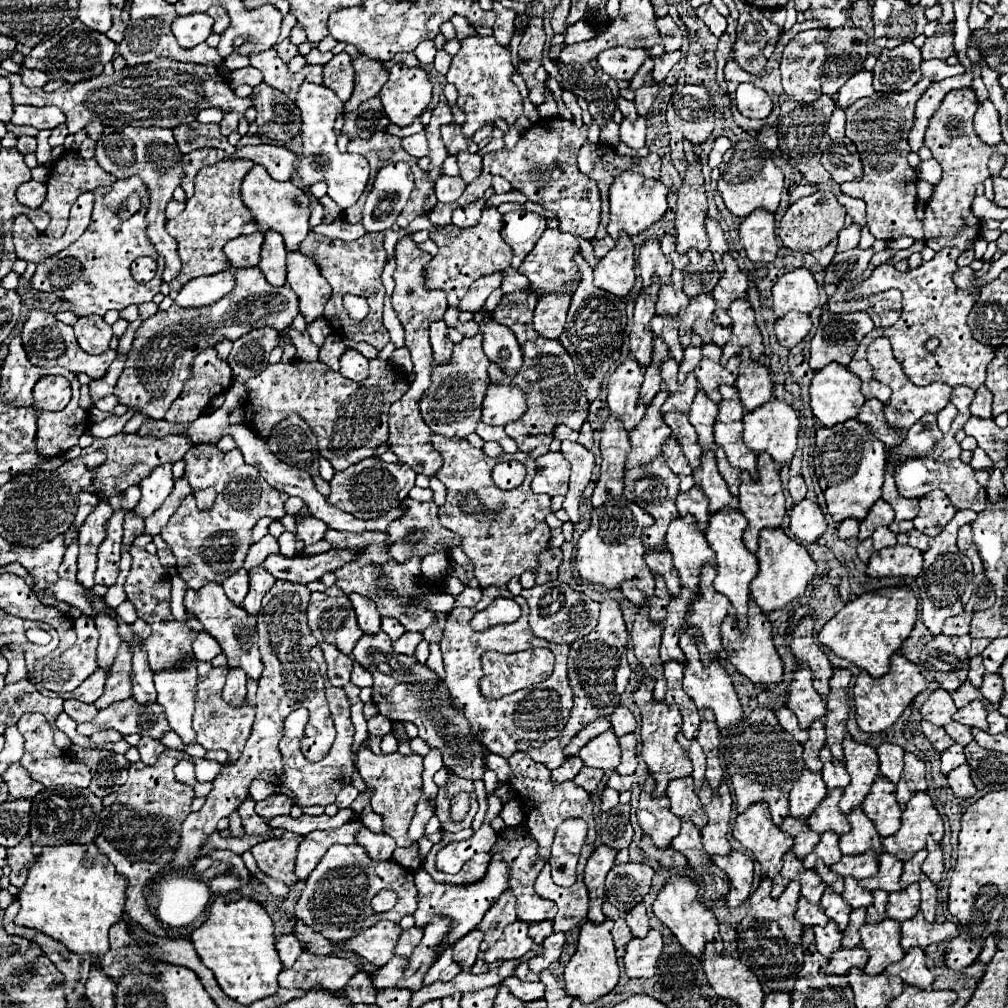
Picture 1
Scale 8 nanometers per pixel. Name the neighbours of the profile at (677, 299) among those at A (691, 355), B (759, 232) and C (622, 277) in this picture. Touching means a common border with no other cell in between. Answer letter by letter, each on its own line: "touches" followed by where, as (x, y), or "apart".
A: apart
B: apart
C: apart

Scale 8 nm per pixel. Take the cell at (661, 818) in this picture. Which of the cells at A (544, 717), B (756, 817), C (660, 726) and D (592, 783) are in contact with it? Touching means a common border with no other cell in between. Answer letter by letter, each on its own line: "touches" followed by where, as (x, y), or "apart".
A: apart
B: apart
C: touches (655, 786)
D: apart

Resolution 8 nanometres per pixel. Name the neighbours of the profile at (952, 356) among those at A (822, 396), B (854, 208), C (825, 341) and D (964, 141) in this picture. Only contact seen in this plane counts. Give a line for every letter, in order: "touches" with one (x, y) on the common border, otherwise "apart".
A: touches (859, 379)
B: apart
C: touches (858, 346)
D: touches (950, 246)

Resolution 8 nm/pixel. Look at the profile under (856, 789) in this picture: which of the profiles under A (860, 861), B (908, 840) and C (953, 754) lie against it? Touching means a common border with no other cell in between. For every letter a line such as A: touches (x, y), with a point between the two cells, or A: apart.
A: apart
B: apart
C: apart

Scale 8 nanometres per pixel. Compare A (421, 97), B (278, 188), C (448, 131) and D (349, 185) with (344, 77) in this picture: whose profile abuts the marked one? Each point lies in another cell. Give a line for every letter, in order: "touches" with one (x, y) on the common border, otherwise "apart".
A: apart
B: apart
C: apart
D: touches (333, 91)

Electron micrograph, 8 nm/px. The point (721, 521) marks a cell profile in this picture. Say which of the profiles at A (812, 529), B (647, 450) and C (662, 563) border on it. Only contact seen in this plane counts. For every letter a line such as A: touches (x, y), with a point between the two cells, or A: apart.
A: apart
B: apart
C: apart

